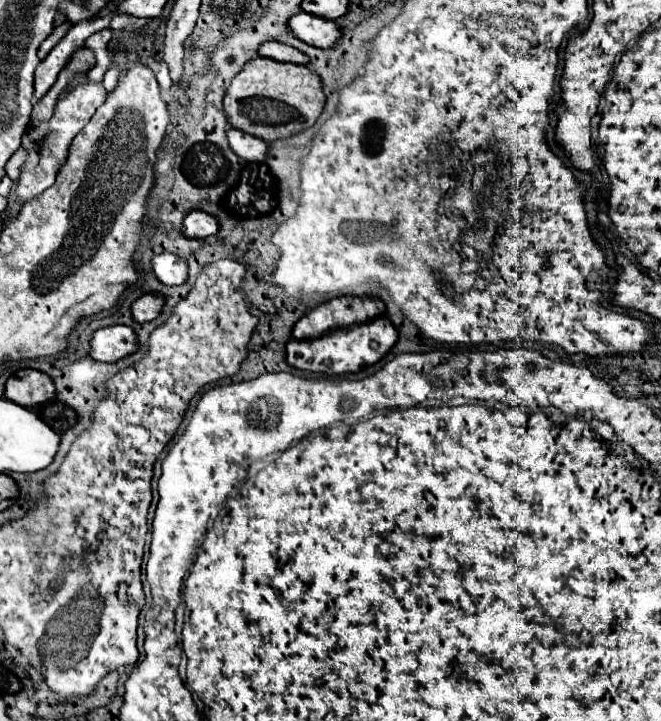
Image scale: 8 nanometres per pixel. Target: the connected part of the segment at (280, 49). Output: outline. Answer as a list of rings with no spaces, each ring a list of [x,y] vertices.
[[[268,41],[260,47],[260,55],[262,57],[270,57],[270,59],[276,59],[276,61],[288,61],[288,63],[298,63],[298,65],[308,65],[310,59],[308,55],[304,55],[302,51],[294,49],[294,47],[288,47],[284,43],[278,43],[278,41]]]

